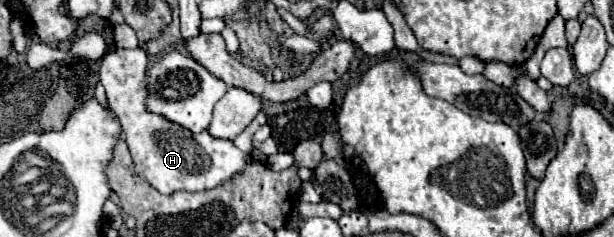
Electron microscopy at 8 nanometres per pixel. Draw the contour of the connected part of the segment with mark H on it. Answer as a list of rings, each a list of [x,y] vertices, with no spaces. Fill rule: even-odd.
[[[116,48],[106,52],[100,62],[100,82],[106,88],[110,108],[120,118],[136,170],[158,192],[208,190],[242,172],[246,158],[230,140],[216,140],[210,132],[188,132],[188,128],[180,128],[180,124],[172,124],[164,116],[156,116],[156,112],[144,108],[144,100],[148,98],[148,56],[144,48]]]

